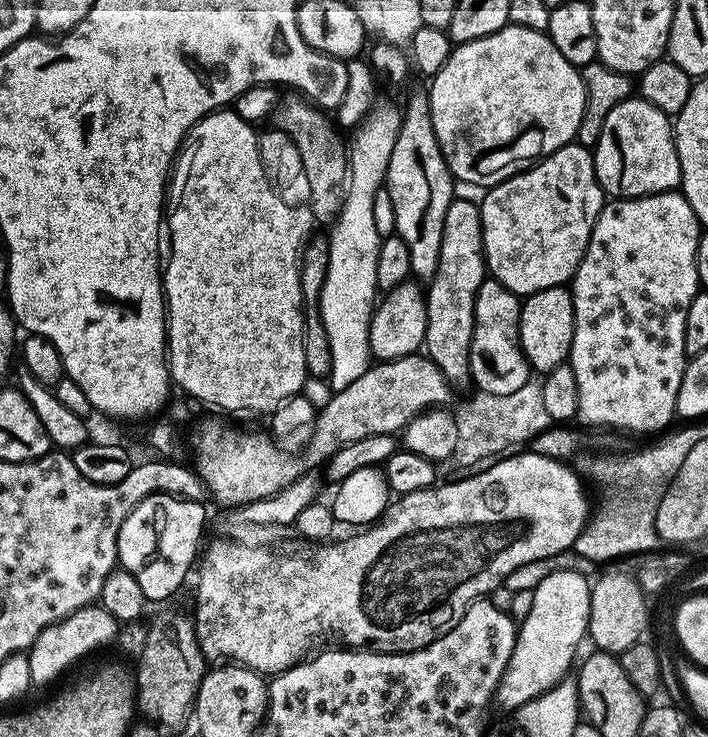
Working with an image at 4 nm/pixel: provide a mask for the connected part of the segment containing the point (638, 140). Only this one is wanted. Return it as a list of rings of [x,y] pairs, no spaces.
[[[629,98],[618,102],[618,106],[610,110],[594,149],[594,159],[596,177],[609,197],[633,200],[635,196],[652,196],[656,192],[671,192],[680,188],[680,163],[673,121],[665,112],[645,100]]]

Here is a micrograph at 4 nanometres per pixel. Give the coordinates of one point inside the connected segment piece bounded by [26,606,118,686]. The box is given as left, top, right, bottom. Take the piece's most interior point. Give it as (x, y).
(65, 642)

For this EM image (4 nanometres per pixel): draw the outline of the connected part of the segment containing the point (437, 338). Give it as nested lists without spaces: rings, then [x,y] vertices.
[[[460,198],[453,199],[452,205],[448,207],[446,210],[446,222],[442,222],[442,250],[438,254],[438,268],[437,273],[434,274],[434,278],[431,283],[427,285],[426,288],[426,301],[428,308],[428,331],[427,331],[427,339],[426,339],[426,348],[430,351],[430,357],[432,362],[434,363],[436,369],[438,369],[439,373],[447,379],[449,384],[449,389],[451,393],[454,395],[455,401],[458,400],[458,406],[455,405],[455,413],[457,415],[461,415],[465,419],[465,423],[470,425],[473,422],[473,418],[476,413],[476,409],[479,407],[481,401],[486,398],[486,390],[482,389],[482,382],[480,377],[474,373],[472,367],[472,347],[474,344],[474,335],[476,332],[475,326],[475,318],[474,318],[474,306],[476,305],[476,295],[478,294],[478,286],[482,286],[482,282],[486,278],[486,265],[484,262],[484,239],[482,238],[482,218],[480,217],[480,205],[474,199],[472,200],[460,200]]]

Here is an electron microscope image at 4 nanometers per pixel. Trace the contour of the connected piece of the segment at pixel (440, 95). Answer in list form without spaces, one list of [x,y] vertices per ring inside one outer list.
[[[508,24],[502,30],[490,34],[486,38],[471,40],[465,44],[456,44],[448,55],[448,60],[438,70],[436,75],[431,77],[432,88],[427,89],[428,101],[430,102],[430,114],[434,122],[434,134],[438,138],[438,146],[448,163],[448,169],[452,172],[457,181],[464,184],[473,184],[479,190],[487,190],[504,180],[524,172],[533,162],[539,162],[545,156],[549,156],[554,150],[573,143],[576,138],[576,131],[582,122],[582,110],[586,106],[586,90],[584,89],[584,78],[581,69],[576,68],[554,46],[554,42],[548,37],[547,32],[535,32],[522,26]]]

